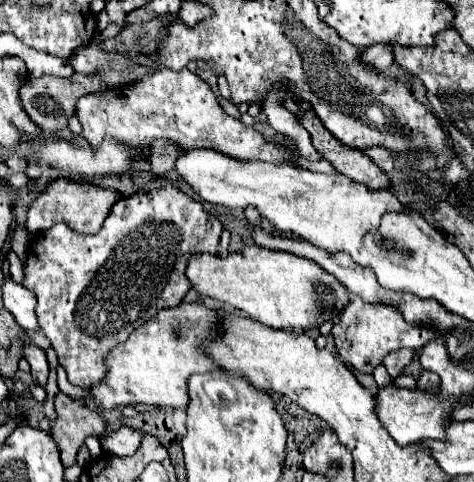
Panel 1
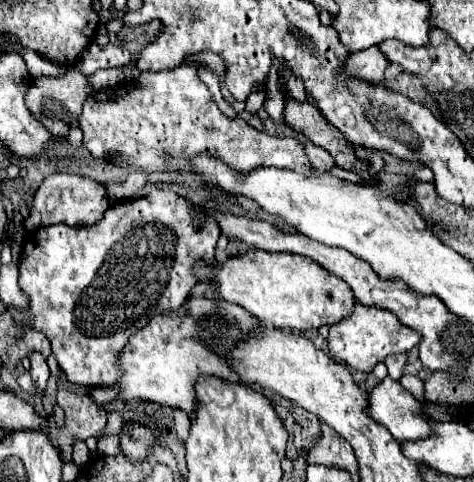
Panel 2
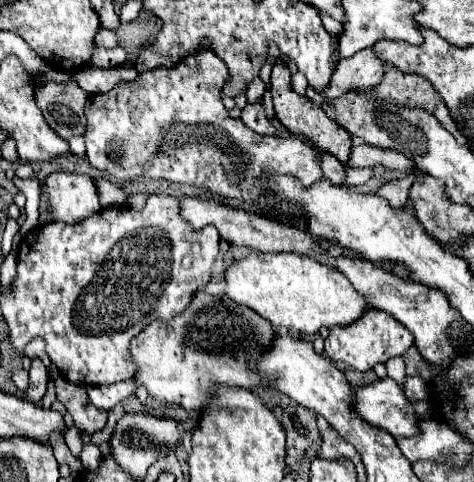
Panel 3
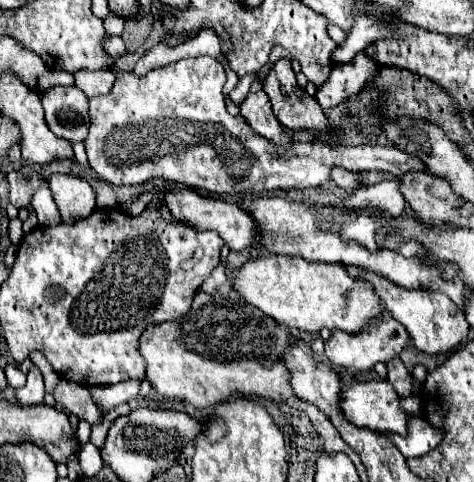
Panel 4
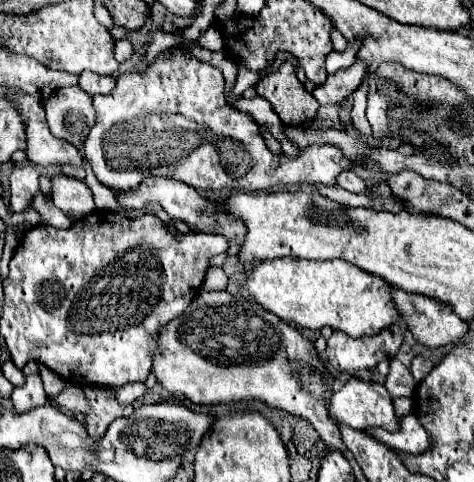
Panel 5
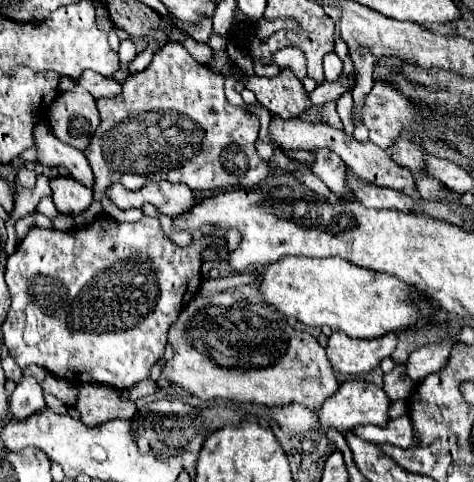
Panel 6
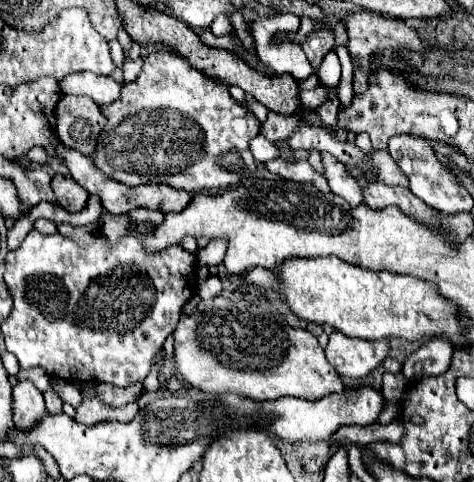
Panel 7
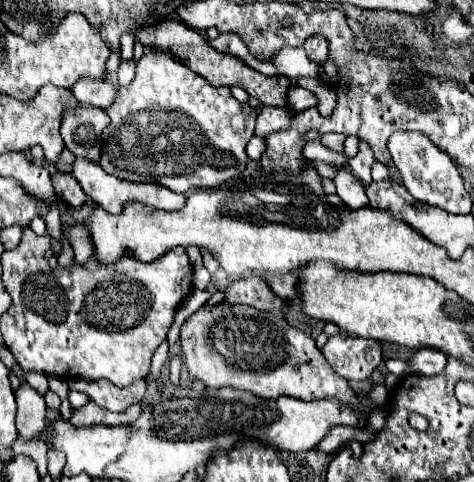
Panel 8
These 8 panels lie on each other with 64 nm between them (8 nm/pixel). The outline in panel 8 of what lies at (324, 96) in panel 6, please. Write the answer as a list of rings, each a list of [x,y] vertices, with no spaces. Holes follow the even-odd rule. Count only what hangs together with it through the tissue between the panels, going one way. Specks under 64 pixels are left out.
[[[290,86],[286,102],[288,102],[288,110],[302,112],[302,110],[306,110],[310,106],[316,106],[318,98],[310,90],[304,90],[304,88],[298,88],[298,86]]]

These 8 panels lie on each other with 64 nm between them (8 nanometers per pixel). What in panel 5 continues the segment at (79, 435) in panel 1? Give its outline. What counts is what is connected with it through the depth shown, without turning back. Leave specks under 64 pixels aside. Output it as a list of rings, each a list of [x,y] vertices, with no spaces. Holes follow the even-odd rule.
[[[68,384],[66,390],[60,396],[56,396],[56,402],[62,408],[72,410],[72,412],[86,412],[88,410],[88,404],[84,400],[84,394],[82,394],[80,386],[76,386],[76,384]]]

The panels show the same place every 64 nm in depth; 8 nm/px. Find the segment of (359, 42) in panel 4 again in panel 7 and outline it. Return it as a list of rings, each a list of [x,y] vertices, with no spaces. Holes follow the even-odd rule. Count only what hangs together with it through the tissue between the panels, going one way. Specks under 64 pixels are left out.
[[[330,52],[322,60],[322,64],[318,68],[318,78],[328,88],[336,88],[338,86],[338,82],[340,82],[340,60],[338,60],[338,56],[334,52]]]

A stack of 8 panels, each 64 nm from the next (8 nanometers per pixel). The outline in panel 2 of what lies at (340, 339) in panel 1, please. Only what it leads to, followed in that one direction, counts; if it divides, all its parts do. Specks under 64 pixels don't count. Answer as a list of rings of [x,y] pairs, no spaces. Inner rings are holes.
[[[356,304],[354,314],[348,320],[330,326],[330,336],[328,336],[330,356],[338,362],[352,366],[358,372],[372,372],[372,368],[378,362],[384,362],[386,356],[408,352],[418,344],[420,344],[420,336],[408,330],[408,326],[400,324],[400,320],[392,312],[364,304]]]

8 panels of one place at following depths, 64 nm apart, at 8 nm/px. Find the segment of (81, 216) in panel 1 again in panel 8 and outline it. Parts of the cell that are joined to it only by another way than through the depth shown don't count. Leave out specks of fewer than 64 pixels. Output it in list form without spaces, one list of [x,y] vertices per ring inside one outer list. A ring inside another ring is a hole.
[[[56,172],[50,176],[56,196],[60,200],[64,200],[68,206],[72,206],[74,210],[78,210],[84,202],[86,202],[86,194],[82,190],[82,186],[78,184],[78,180],[72,174],[64,174],[64,172]]]

